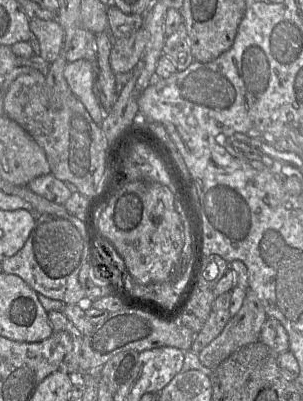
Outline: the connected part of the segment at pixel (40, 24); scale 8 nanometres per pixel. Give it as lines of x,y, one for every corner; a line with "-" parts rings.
31,19
29,27
39,42
40,56
48,63
54,62
64,42
64,30
58,20

